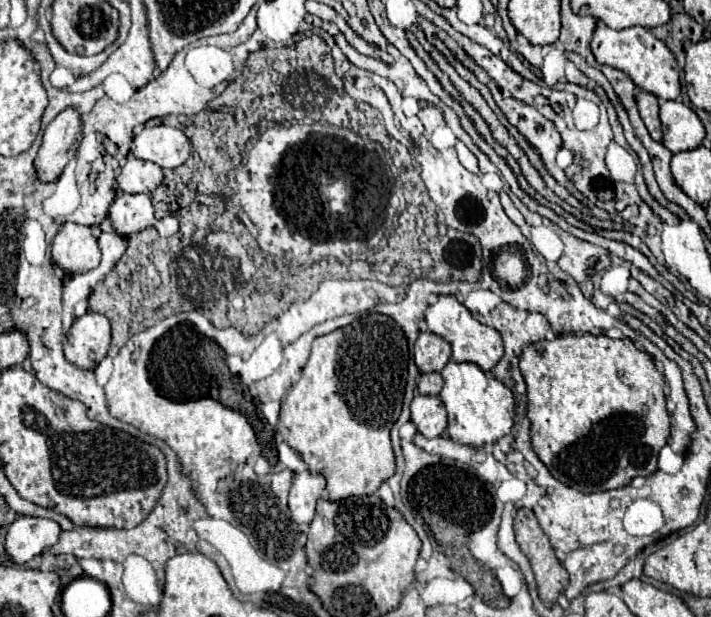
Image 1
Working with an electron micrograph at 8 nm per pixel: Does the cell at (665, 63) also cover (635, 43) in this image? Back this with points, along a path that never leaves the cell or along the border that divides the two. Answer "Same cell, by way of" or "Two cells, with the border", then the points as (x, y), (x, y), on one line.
Same cell, by way of (640, 61)

